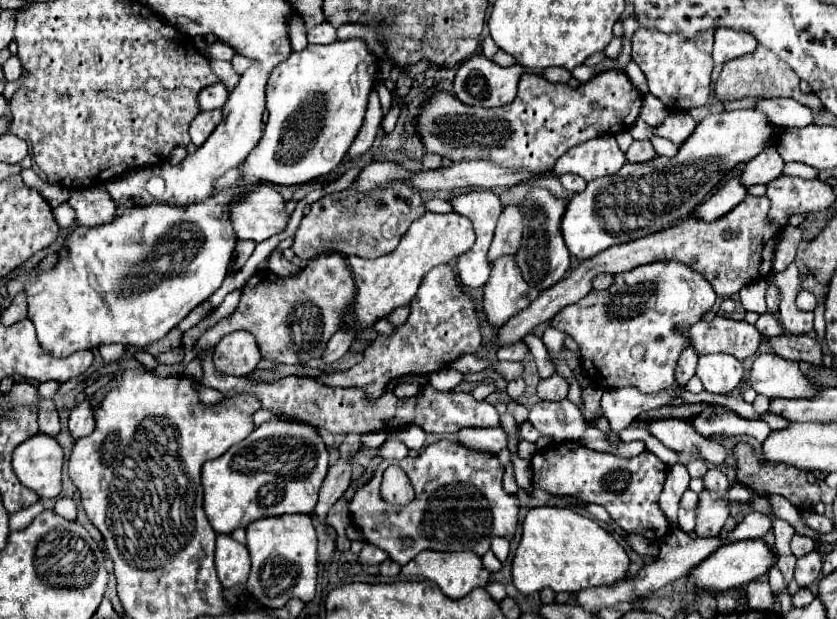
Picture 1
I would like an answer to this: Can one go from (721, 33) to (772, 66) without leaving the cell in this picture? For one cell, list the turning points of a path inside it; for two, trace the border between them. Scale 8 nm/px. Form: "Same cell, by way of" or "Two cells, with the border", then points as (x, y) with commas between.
Two cells, with the border (723, 65), (730, 60), (734, 60), (734, 58), (750, 54), (758, 45)

